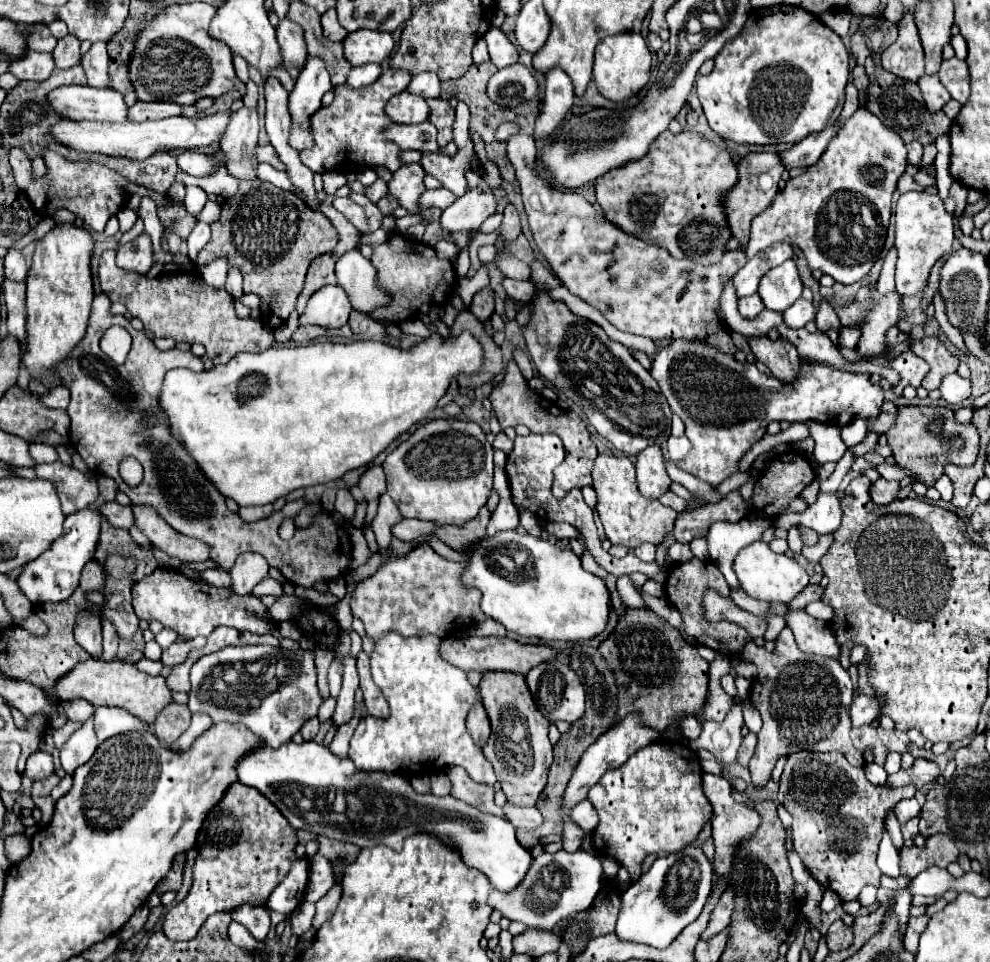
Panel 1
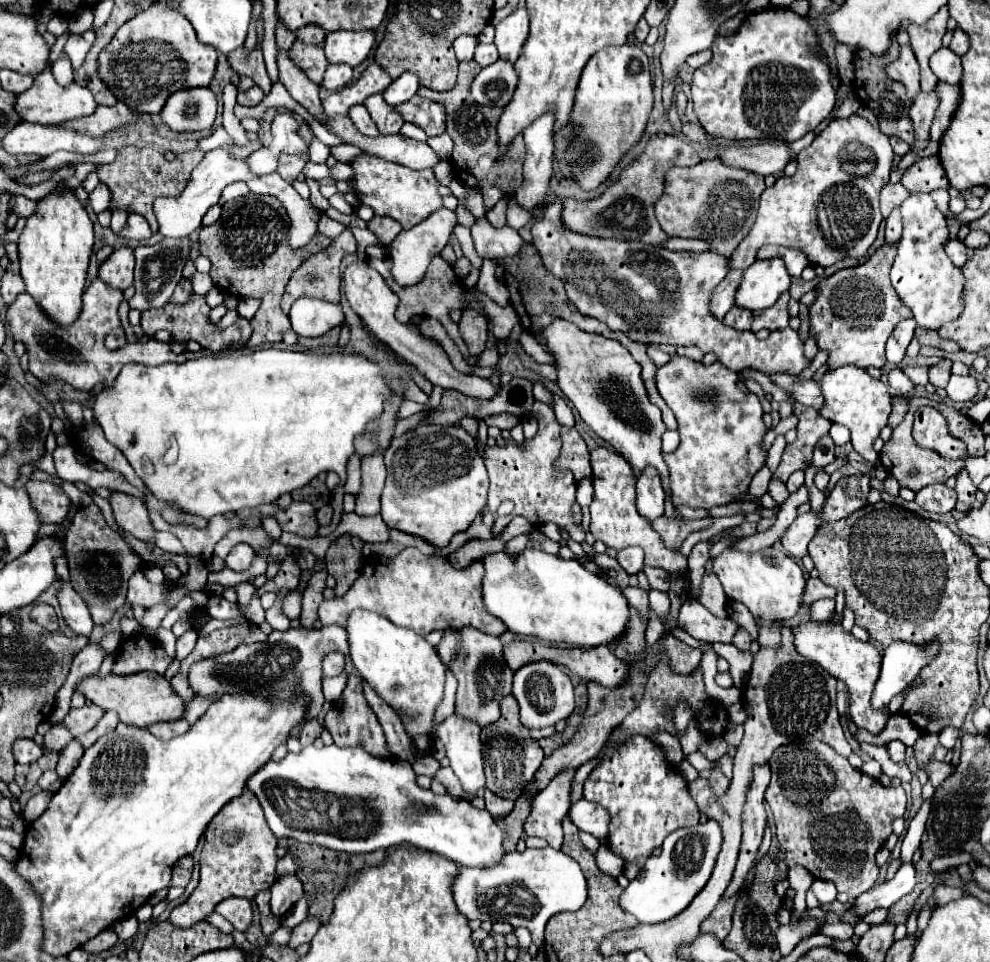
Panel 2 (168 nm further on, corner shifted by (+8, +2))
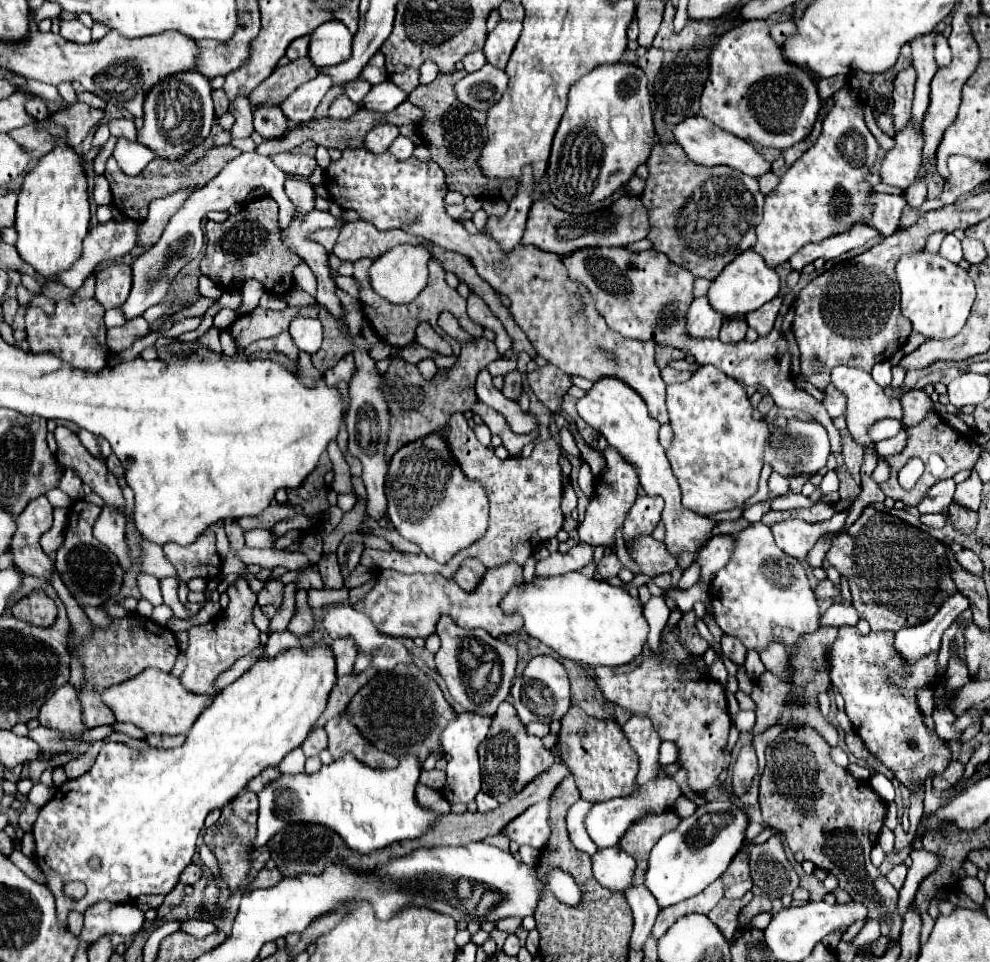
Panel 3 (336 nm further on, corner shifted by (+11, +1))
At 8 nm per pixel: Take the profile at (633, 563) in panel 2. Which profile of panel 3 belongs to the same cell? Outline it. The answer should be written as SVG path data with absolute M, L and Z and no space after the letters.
M611 553L611 555L603 557L603 559L597 563L597 569L595 569L595 571L597 571L601 577L609 579L609 577L615 577L615 575L619 573L619 569L621 569L621 563L619 563L619 559Z

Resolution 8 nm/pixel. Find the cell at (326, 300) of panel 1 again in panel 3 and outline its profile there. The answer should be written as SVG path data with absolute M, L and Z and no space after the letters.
M297 317L291 321L289 333L299 347L299 351L305 351L309 355L317 353L321 347L321 321L319 319L307 319L307 317Z

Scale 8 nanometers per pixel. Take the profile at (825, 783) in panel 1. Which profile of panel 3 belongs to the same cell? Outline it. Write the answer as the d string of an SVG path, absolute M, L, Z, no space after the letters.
M801 727L799 731L787 729L767 747L767 765L761 775L759 803L763 811L763 821L769 827L779 827L785 833L789 849L793 853L801 851L805 859L811 859L817 867L833 873L839 879L839 887L847 891L853 901L863 903L871 919L879 921L881 935L885 935L893 945L897 945L903 923L903 917L897 913L899 891L879 873L879 869L869 859L869 853L877 841L879 829L885 819L885 803L871 789L869 783L851 777L847 769L831 761L827 741L813 727Z

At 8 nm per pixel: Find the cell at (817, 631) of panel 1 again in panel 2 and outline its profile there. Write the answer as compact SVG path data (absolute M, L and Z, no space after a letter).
M808 620L808 622L794 626L792 634L794 634L794 646L804 658L818 662L830 674L834 674L836 678L846 682L846 686L850 690L850 718L854 720L854 724L858 728L868 730L870 734L880 734L890 716L888 716L886 708L884 710L872 710L872 706L870 706L870 694L872 694L872 688L878 680L880 662L882 662L878 648L870 642L856 640L852 634L844 632L840 624L834 624L834 622Z

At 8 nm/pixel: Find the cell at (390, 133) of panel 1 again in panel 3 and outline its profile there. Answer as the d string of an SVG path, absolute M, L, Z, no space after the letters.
M339 95L333 105L329 107L329 117L331 119L349 119L351 113L359 111L359 107L355 103L351 103L351 99L347 99L347 95Z

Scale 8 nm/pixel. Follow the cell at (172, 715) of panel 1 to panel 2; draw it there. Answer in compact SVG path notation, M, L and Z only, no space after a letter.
M180 718L180 720L174 720L174 722L150 724L148 732L152 732L152 734L154 734L156 738L160 738L160 740L170 740L170 738L174 738L174 736L184 734L188 728L190 728L190 724L188 724L184 718Z

